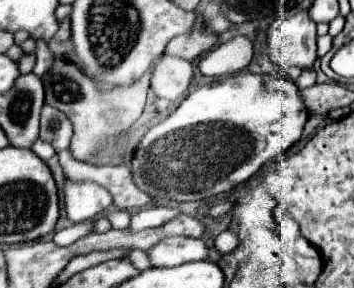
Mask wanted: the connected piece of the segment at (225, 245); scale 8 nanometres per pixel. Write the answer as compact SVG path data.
M225 230L221 232L217 238L215 238L215 248L219 250L219 254L227 254L227 252L233 252L237 248L239 240L237 236L231 232L231 230Z

